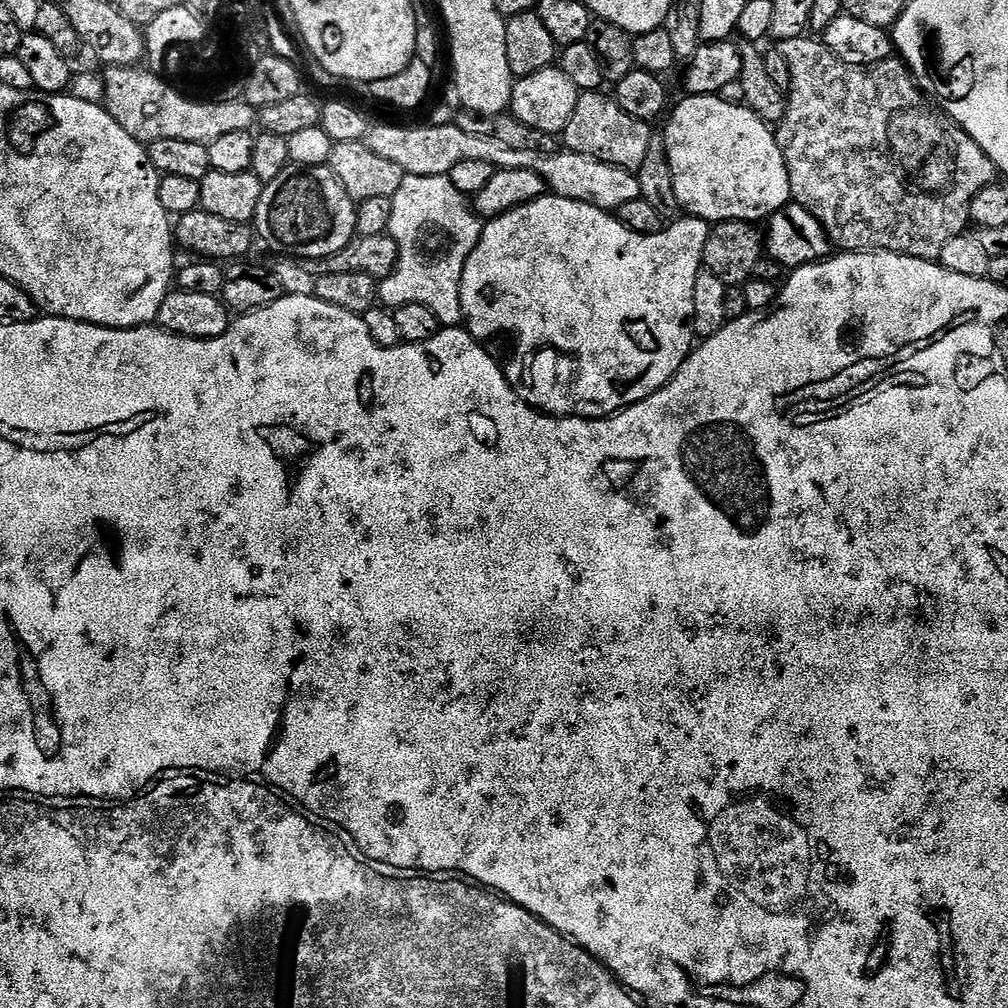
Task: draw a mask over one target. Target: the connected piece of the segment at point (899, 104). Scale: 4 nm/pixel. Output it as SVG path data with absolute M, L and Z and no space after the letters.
M805 34L798 38L779 41L778 44L778 51L782 54L782 58L786 58L786 62L790 66L792 81L786 90L785 116L775 129L775 134L776 140L784 150L792 200L801 204L810 214L814 214L814 218L818 218L818 222L826 230L828 239L837 249L846 252L897 252L899 256L939 261L942 246L946 246L946 242L950 242L950 238L965 235L967 228L964 227L969 227L970 206L974 202L974 198L984 188L993 187L997 183L996 164L984 153L982 146L978 146L978 142L974 142L974 138L970 138L970 134L966 134L966 130L959 128L950 119L947 112L939 107L932 108L933 101L931 99L928 101L919 92L921 89L918 87L917 81L909 75L905 65L899 59L883 60L877 64L870 64L867 68L853 66L834 56L832 51L819 39L811 40L811 38L816 39Z

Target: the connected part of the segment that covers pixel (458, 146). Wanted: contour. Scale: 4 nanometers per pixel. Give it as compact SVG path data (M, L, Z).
M424 122L421 128L403 128L400 124L373 125L364 141L376 154L398 162L404 173L410 176L448 176L458 166L458 162L490 162L497 168L514 170L534 170L542 174L551 195L570 198L574 202L586 202L598 206L603 212L615 213L626 202L640 198L640 187L635 171L610 162L598 162L586 154L559 150L554 153L540 153L534 150L514 150L496 136L468 134L454 122L436 126Z

